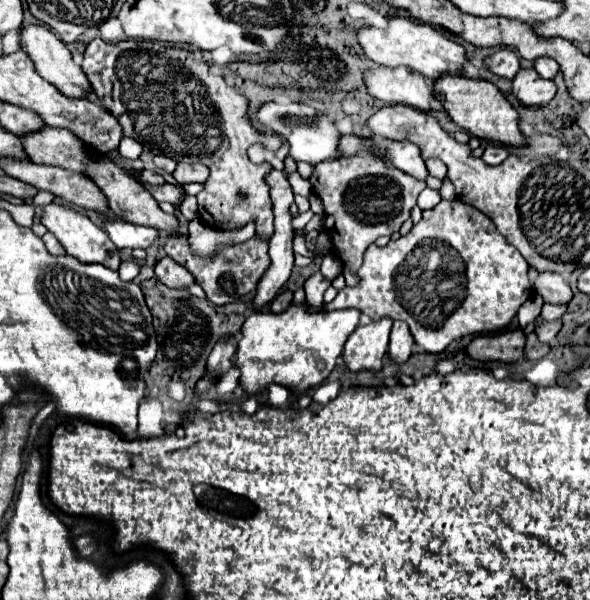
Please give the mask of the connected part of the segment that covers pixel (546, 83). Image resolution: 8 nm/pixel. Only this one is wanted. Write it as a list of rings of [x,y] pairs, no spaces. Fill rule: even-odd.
[[[534,68],[530,70],[520,70],[514,78],[514,96],[524,104],[524,106],[546,106],[554,94],[556,94],[556,84],[552,80],[544,80],[536,74]]]

